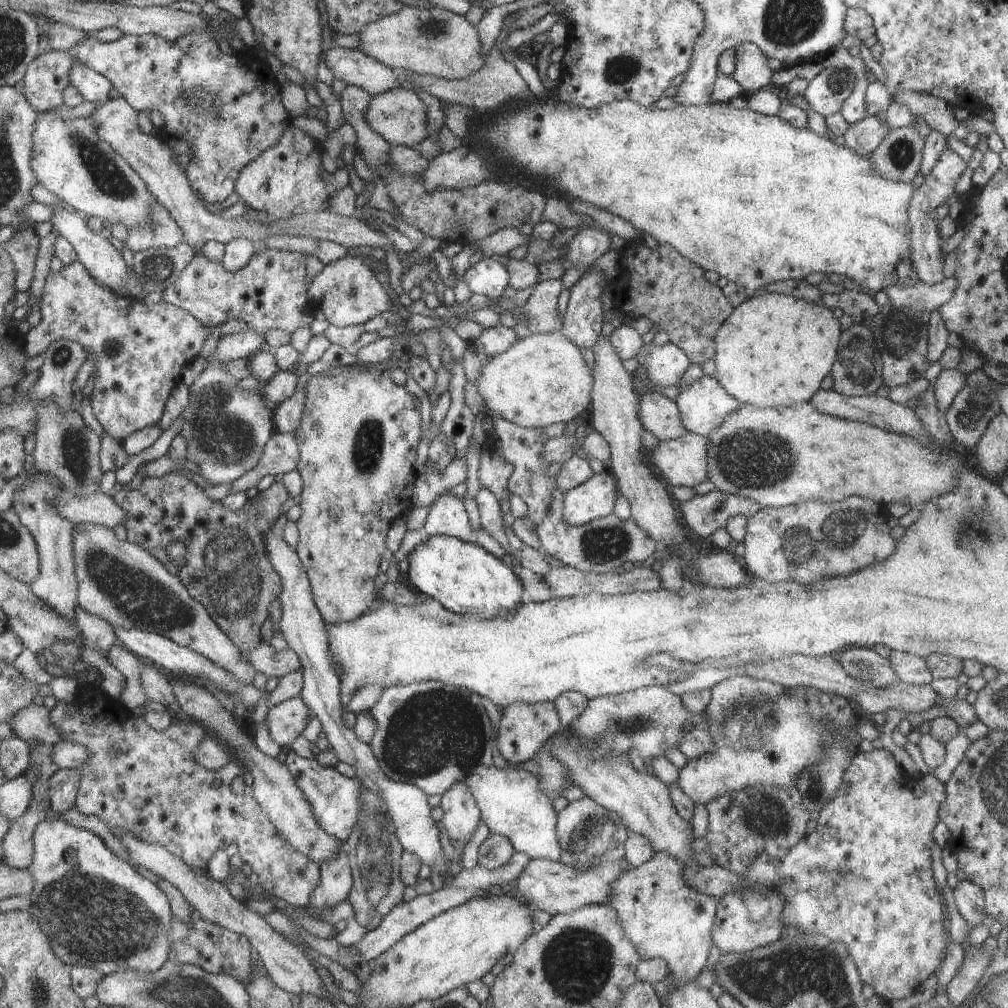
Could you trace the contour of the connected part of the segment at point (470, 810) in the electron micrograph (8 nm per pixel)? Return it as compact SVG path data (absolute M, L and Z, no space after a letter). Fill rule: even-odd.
M456 782L452 790L446 790L441 803L444 811L442 825L446 828L450 844L464 850L477 830L481 814L465 782Z

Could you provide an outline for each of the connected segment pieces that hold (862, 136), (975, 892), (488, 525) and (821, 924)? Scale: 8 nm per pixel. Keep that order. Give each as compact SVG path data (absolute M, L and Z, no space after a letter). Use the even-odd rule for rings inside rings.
M867 115L860 122L849 126L844 134L844 146L862 158L869 158L890 130L885 118Z
M963 881L954 891L958 912L968 925L973 928L982 925L986 918L984 892L972 882Z
M480 488L476 495L476 504L480 511L480 525L503 549L508 552L508 540L504 534L503 515L499 501L492 492Z
M874 748L872 752L868 753L858 752L852 759L848 770L844 772L844 780L842 780L842 784L838 788L838 794L830 802L826 802L824 808L820 810L816 830L802 838L798 845L794 846L788 852L788 855L778 862L778 874L782 878L782 884L776 890L778 890L783 902L782 926L789 926L790 932L794 934L820 934L820 936L826 936L832 942L844 944L850 958L856 964L861 983L868 988L870 986L874 988L876 995L884 998L886 1002L904 1000L904 998L915 994L923 981L928 979L934 972L938 972L946 957L948 946L951 944L950 939L946 936L942 910L943 903L940 898L940 888L938 888L934 879L931 856L931 848L936 844L933 831L939 822L940 806L942 806L942 802L946 802L945 784L940 782L932 772L921 775L919 779L920 784L926 791L924 796L920 797L914 796L911 792L913 789L912 779L901 765L895 762L892 752L880 748Z

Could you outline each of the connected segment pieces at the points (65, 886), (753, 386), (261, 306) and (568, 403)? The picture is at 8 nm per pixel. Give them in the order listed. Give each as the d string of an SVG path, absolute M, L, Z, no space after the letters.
M44 820L36 826L33 835L33 860L28 866L28 872L34 880L34 890L30 892L30 902L32 905L28 910L34 918L34 922L38 922L40 930L48 936L50 940L50 950L54 952L54 956L58 956L58 960L67 967L86 966L86 968L96 968L100 974L112 975L126 971L152 973L157 972L169 960L172 950L172 940L169 937L172 930L172 908L166 894L156 884L153 884L136 871L135 866L126 860L122 860L118 854L114 854L103 841L92 832L76 828L66 824L64 820Z
M767 293L751 297L733 308L730 317L720 326L714 340L715 379L730 397L741 405L758 408L788 408L797 403L810 402L821 389L821 382L832 371L840 334L840 322L828 308L814 302L796 300L786 294Z
M263 248L250 258L250 262L244 268L232 273L222 266L222 261L208 260L200 253L182 270L176 283L164 292L163 301L188 310L210 332L213 328L231 320L242 320L248 325L248 328L262 337L266 336L268 332L278 329L288 333L305 330L310 327L315 318L314 312L310 316L310 310L308 310L309 299L305 284L306 259L304 254L296 251Z
M560 331L554 333L537 333L526 336L524 339L519 339L506 350L506 352L500 352L500 354L494 354L490 358L490 362L486 362L486 366L480 368L480 378L478 382L472 383L477 388L478 394L481 396L484 404L484 412L491 412L491 416L501 415L506 422L510 424L516 424L516 426L522 426L522 428L545 428L553 424L563 422L568 423L569 421L583 417L591 407L591 391L593 384L592 372L588 368L582 352L576 344L572 344L568 338L565 338L564 335L560 334Z

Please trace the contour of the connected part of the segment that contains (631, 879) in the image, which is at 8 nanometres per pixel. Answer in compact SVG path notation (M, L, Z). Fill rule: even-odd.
M666 852L655 853L650 861L642 866L628 866L622 872L622 876L612 884L610 898L606 898L606 906L616 912L616 918L620 920L624 934L636 948L641 960L664 960L668 966L670 980L674 980L680 986L686 982L695 982L696 977L707 968L708 956L713 946L712 928L718 912L716 898L698 892L684 882L683 867Z

